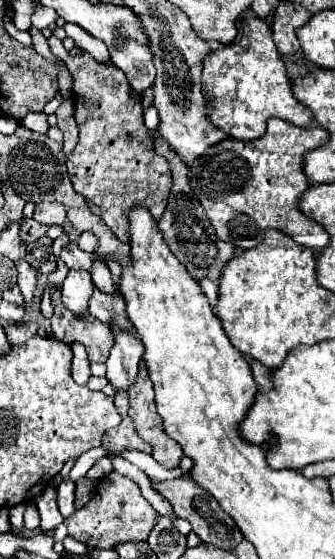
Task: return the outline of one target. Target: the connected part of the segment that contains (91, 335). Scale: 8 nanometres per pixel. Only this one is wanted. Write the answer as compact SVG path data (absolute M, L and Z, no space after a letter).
M57 259L57 271L53 271L51 275L47 275L47 285L53 285L53 287L55 287L55 289L51 291L51 303L53 303L53 309L55 309L55 313L53 313L53 317L51 317L53 337L55 337L57 341L61 341L61 343L67 343L69 347L71 347L73 343L81 343L81 345L85 345L85 349L87 349L87 359L89 359L89 363L105 363L105 359L107 359L107 355L109 355L109 349L113 347L113 333L111 333L111 329L109 329L107 323L101 323L99 319L93 319L93 315L89 315L89 313L85 313L85 315L73 315L73 311L69 311L69 309L61 303L61 283L63 283L67 271L69 271L69 269L65 267L65 263L63 263L61 259Z

